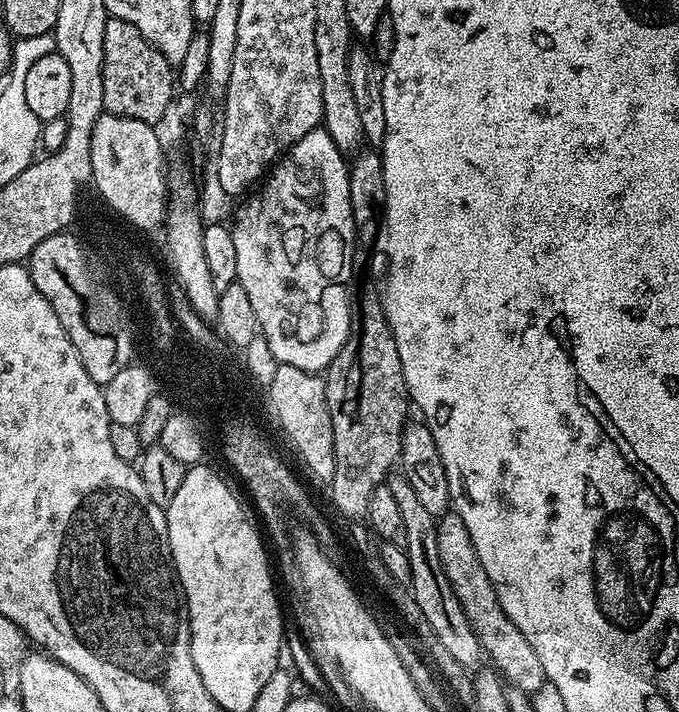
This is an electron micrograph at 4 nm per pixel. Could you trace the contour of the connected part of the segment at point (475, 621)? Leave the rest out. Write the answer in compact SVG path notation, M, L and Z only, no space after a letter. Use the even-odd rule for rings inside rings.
M449 510L439 517L436 525L438 534L438 558L442 558L442 570L446 570L446 578L478 638L483 653L496 663L495 669L511 687L529 694L536 692L546 683L542 662L538 662L538 654L526 642L522 630L506 618L506 610L498 602L498 594L494 594L494 586L482 570L482 562L478 558L478 550L474 550L474 542L470 542L470 530L466 530L466 522L455 512Z

